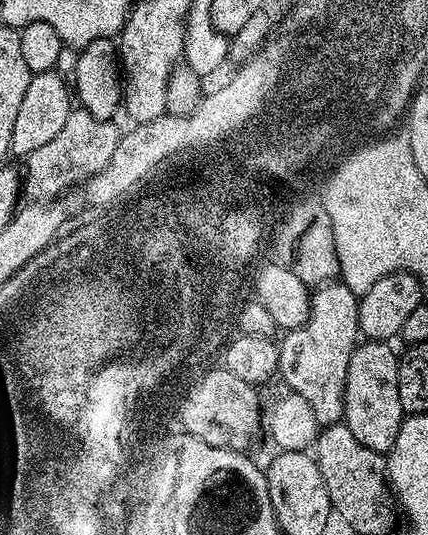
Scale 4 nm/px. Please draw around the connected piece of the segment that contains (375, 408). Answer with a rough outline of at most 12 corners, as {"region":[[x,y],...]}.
{"region":[[387,341],[356,344],[342,424],[384,455],[405,416],[400,354]]}

